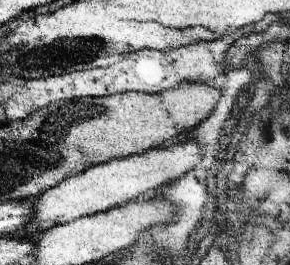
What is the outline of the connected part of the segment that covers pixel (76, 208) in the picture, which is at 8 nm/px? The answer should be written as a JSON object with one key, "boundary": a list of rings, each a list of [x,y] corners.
{"boundary":[[[181,140],[181,142],[171,142],[169,146],[153,148],[153,150],[147,150],[141,154],[131,154],[127,158],[91,166],[83,174],[65,178],[61,184],[45,190],[35,200],[33,222],[23,230],[23,234],[39,236],[57,224],[65,224],[65,222],[71,222],[81,216],[89,216],[89,214],[111,210],[115,206],[123,206],[147,192],[157,190],[157,188],[165,186],[167,182],[187,174],[201,162],[201,158],[203,158],[203,150],[195,140]]]}

